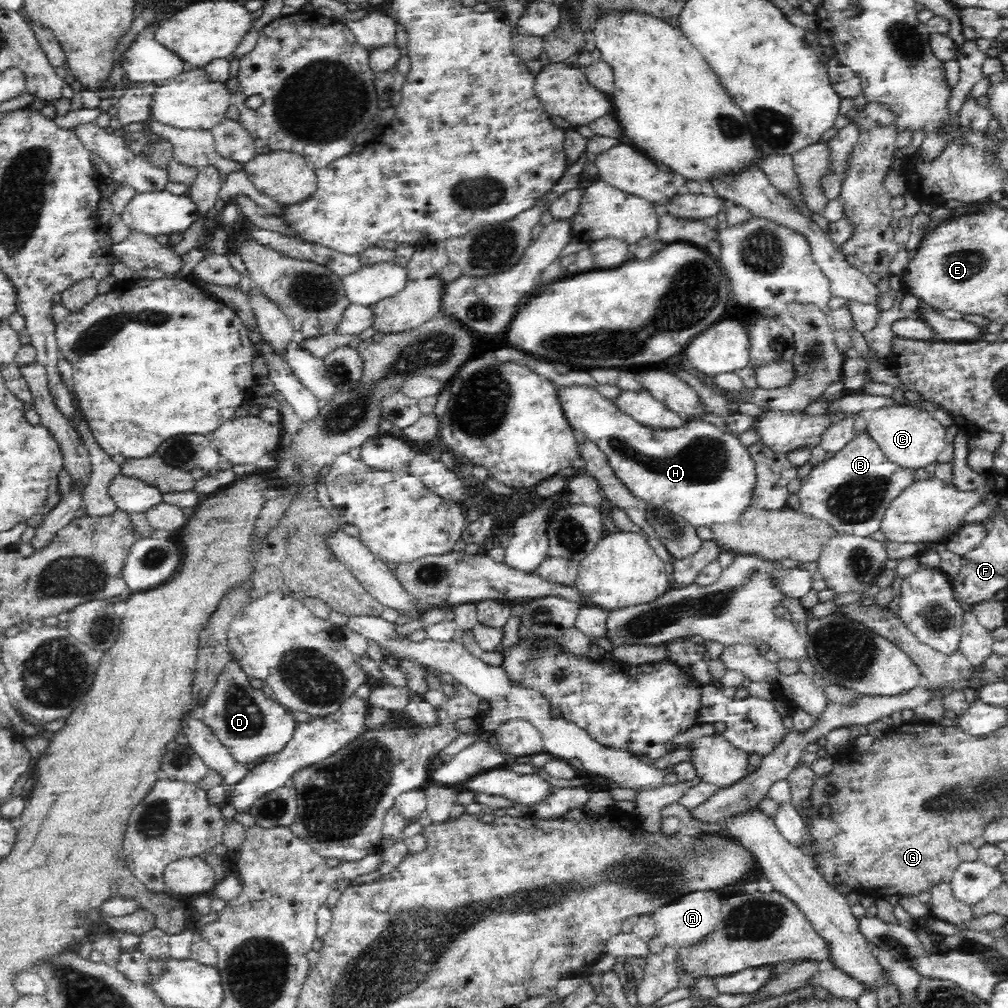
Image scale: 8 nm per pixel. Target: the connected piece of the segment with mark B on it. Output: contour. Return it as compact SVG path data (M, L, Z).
M864 431L833 458L812 468L801 480L797 492L799 510L806 516L826 521L836 533L870 537L881 530L884 512L906 486L915 481L915 471L896 466L885 458L882 449Z

